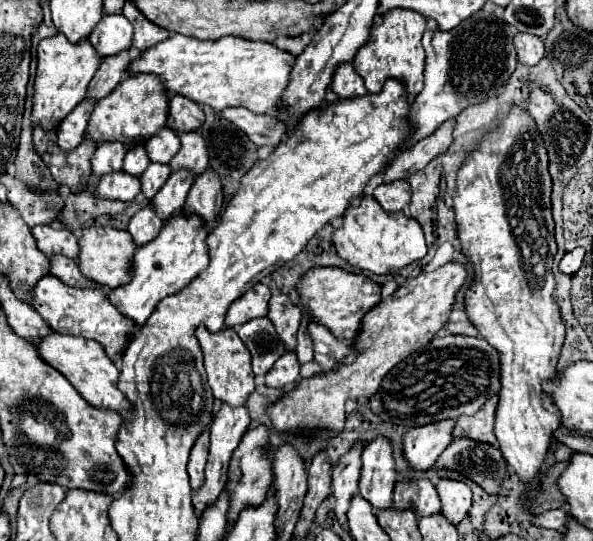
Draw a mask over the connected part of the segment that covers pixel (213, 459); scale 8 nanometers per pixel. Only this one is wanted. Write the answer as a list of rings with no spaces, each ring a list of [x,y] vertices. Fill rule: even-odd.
[[[223,404],[221,410],[213,416],[213,422],[211,422],[211,448],[209,448],[207,468],[205,468],[205,486],[203,486],[199,492],[193,492],[193,506],[195,506],[195,510],[199,510],[199,512],[205,510],[211,502],[217,500],[217,496],[219,496],[221,490],[225,488],[231,454],[233,454],[233,450],[237,448],[239,440],[243,438],[245,430],[249,428],[249,424],[251,424],[251,416],[249,416],[247,406],[233,408],[233,406],[229,406],[229,404]]]

